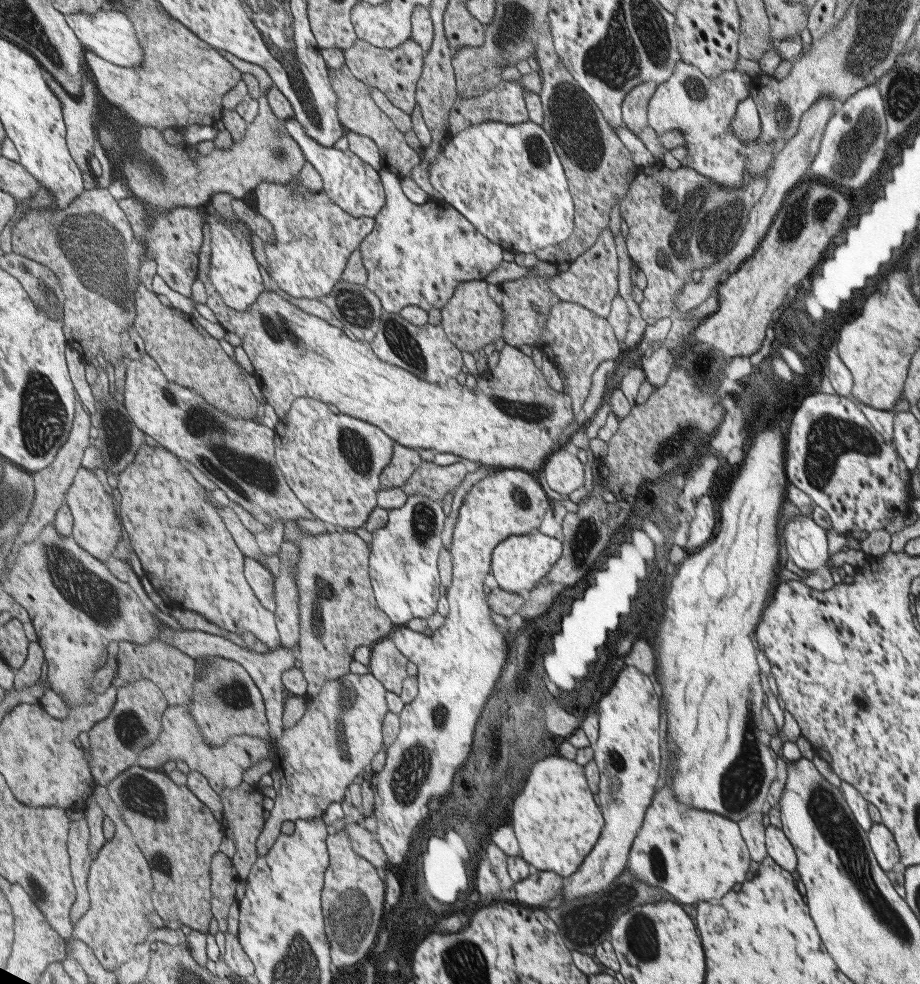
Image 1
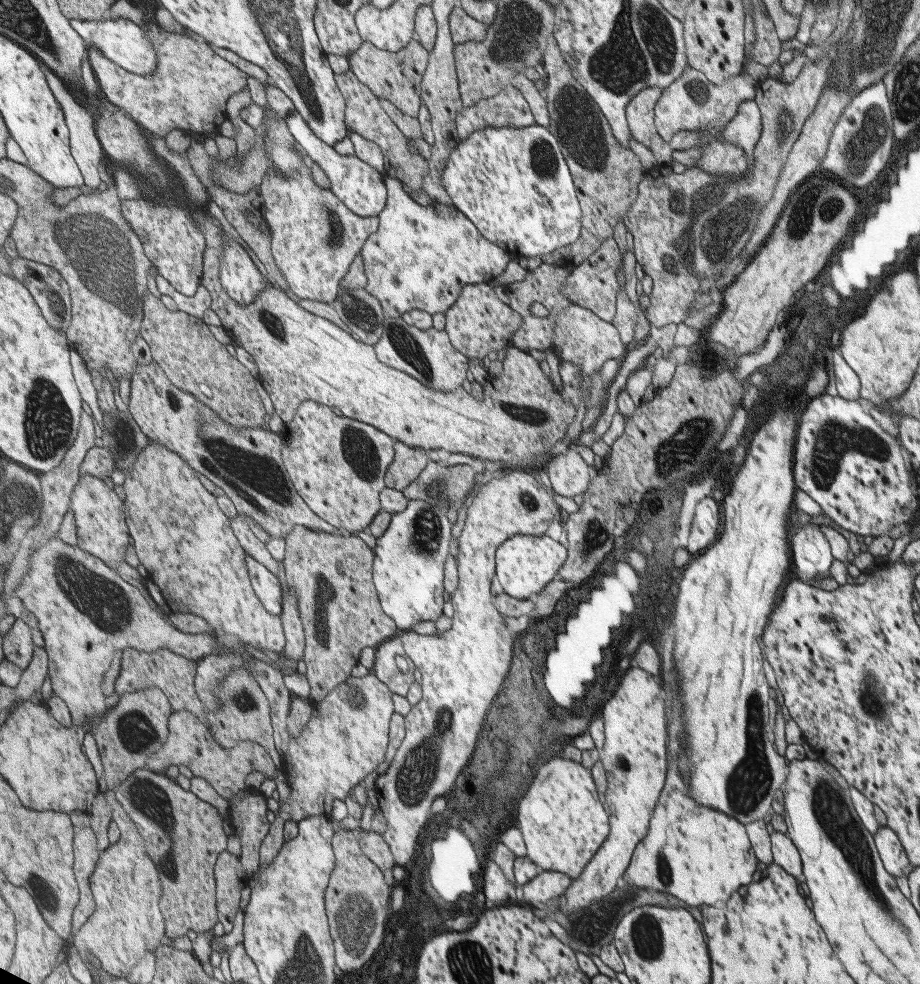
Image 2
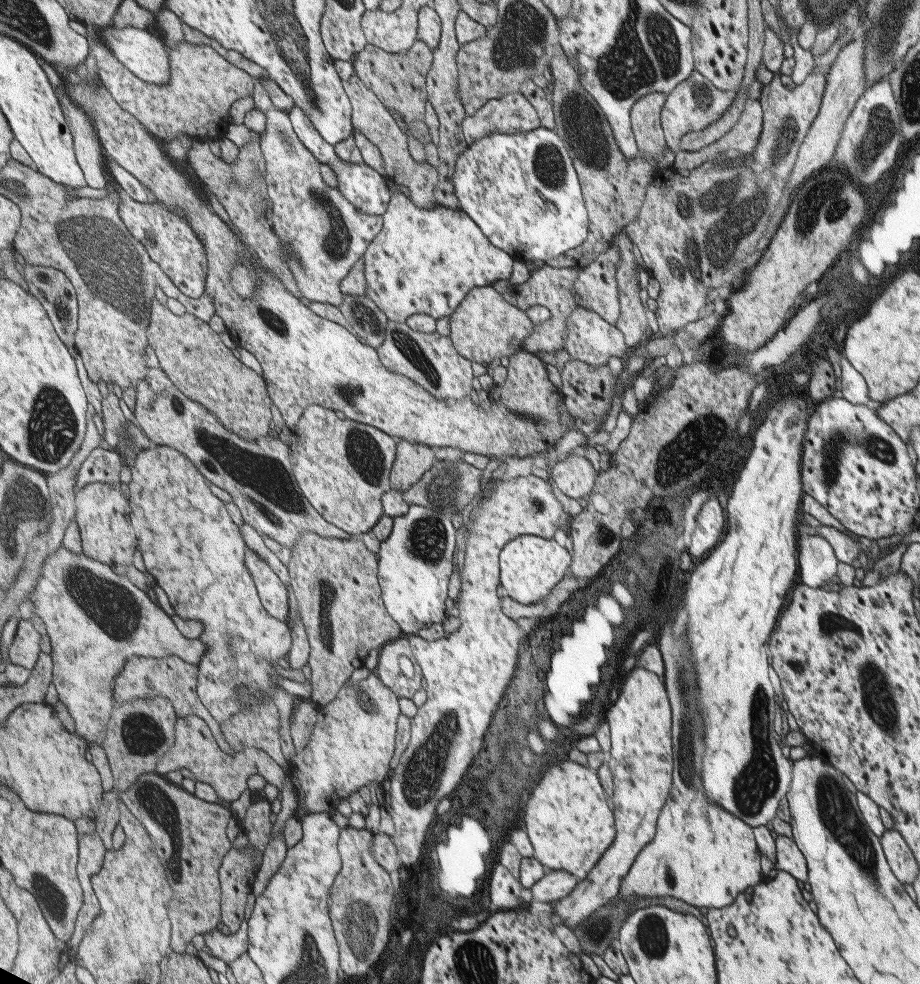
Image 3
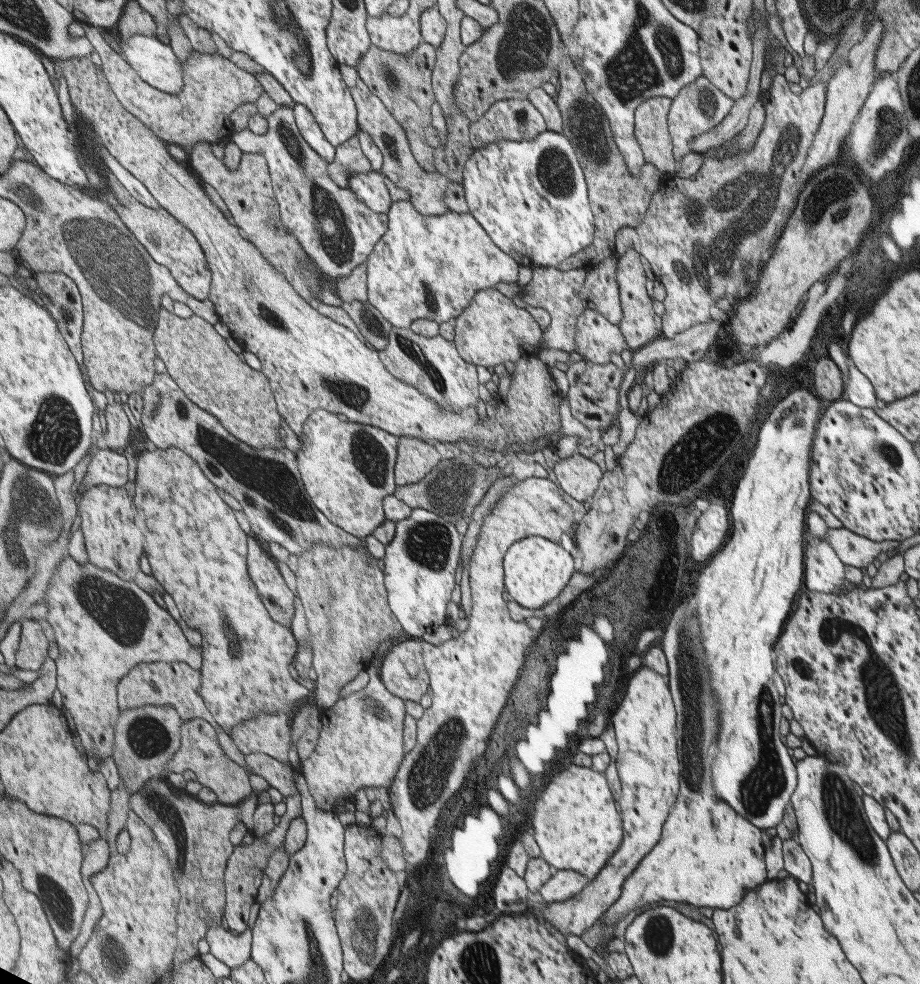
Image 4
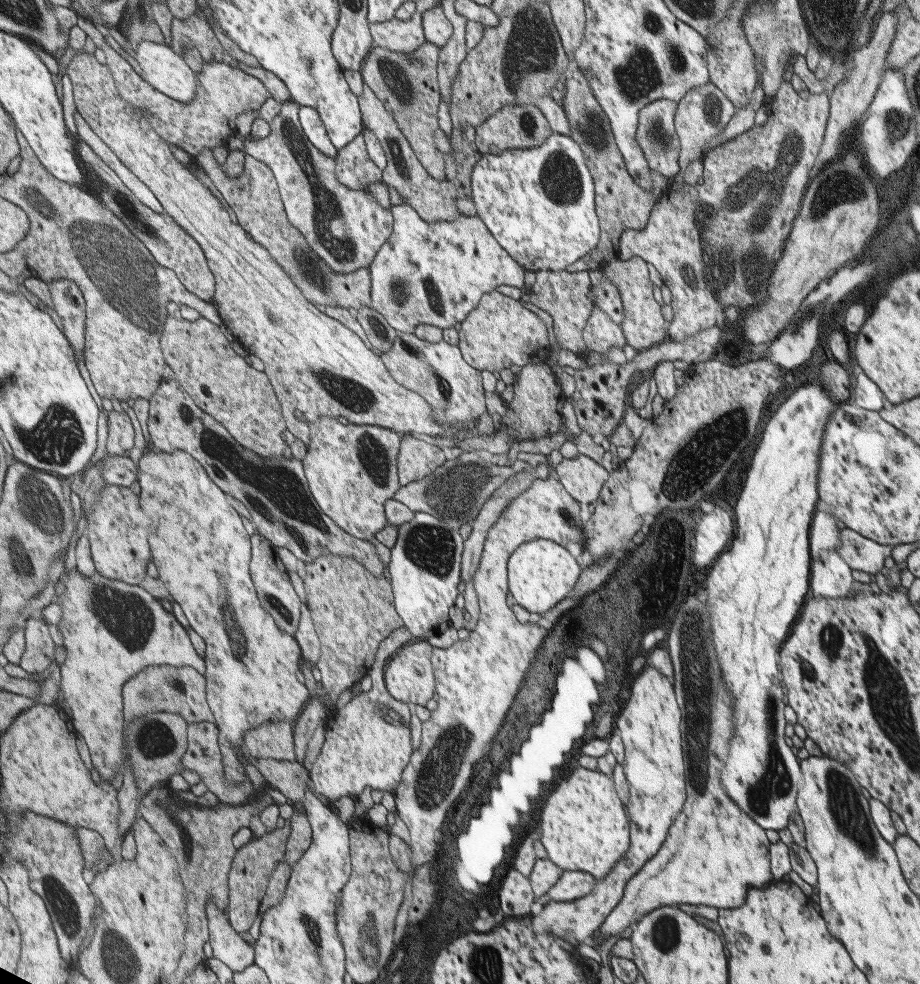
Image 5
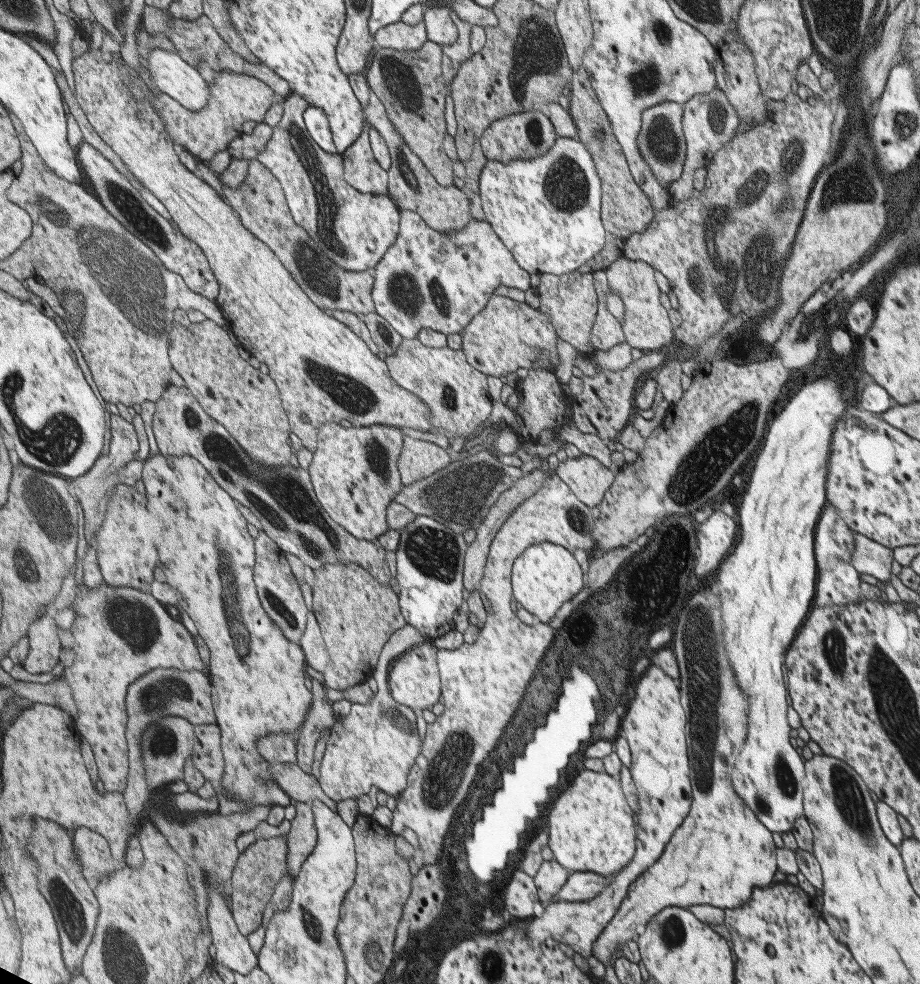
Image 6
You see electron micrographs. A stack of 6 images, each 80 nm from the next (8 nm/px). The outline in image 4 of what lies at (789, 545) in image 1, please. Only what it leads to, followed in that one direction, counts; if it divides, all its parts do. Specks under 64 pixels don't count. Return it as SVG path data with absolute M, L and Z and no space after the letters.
M821 540L807 542L805 552L806 588L825 594L840 593L843 587L843 564L833 554L829 543Z

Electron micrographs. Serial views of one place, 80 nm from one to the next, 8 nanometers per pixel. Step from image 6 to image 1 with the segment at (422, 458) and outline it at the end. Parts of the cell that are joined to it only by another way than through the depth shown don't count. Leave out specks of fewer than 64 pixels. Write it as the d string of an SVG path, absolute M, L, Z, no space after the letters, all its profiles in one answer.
M396 442L394 444L394 458L391 461L391 465L387 466L387 469L381 472L382 489L402 488L413 477L413 474L419 467L421 467L423 461L419 450Z

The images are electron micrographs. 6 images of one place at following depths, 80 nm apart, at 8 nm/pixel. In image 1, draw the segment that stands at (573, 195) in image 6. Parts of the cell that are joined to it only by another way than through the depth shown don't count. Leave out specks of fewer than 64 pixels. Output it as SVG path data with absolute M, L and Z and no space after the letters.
M484 121L449 139L444 151L428 166L429 182L443 196L442 201L460 210L491 242L507 252L527 254L567 242L574 227L574 202L553 141L540 125L529 121L511 126Z

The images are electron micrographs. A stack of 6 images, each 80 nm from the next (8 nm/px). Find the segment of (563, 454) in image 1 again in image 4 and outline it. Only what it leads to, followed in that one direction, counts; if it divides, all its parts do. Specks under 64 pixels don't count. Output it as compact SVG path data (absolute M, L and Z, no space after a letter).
M577 452L559 459L551 468L563 492L580 503L590 500L602 476L593 459L585 458Z

